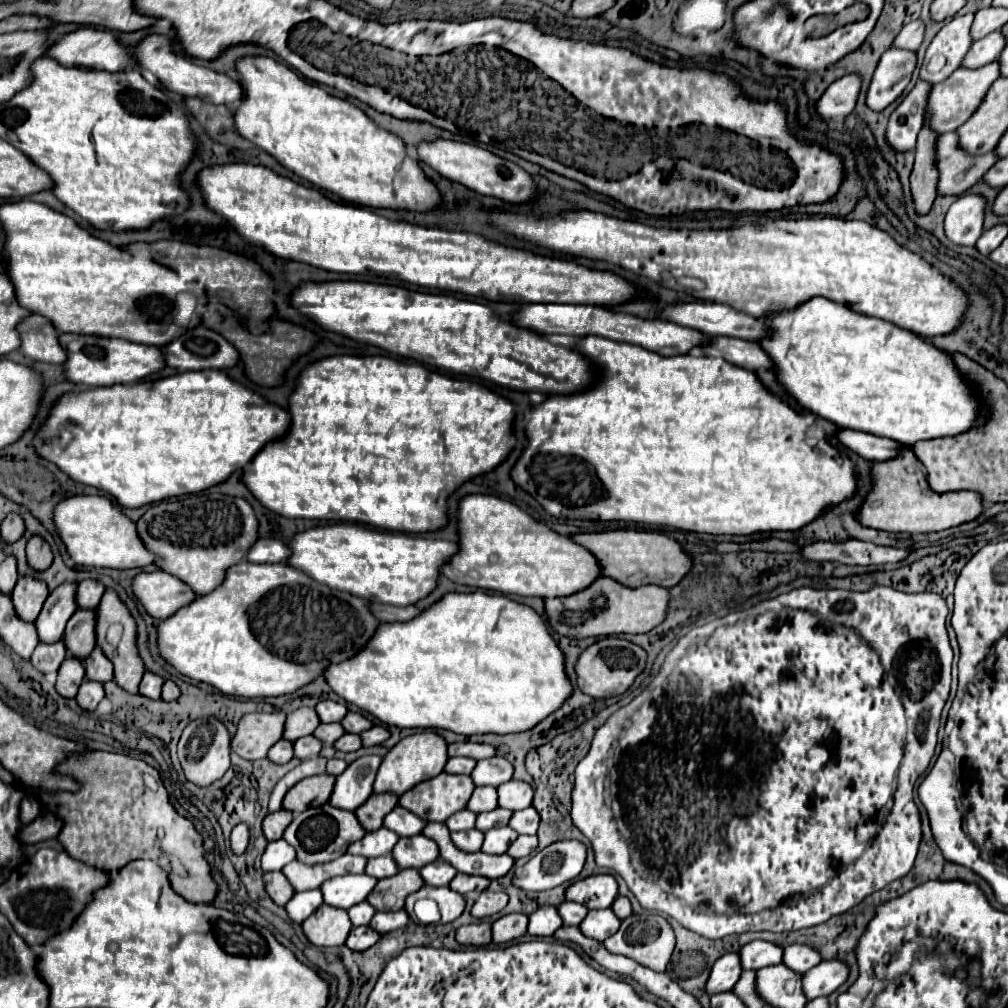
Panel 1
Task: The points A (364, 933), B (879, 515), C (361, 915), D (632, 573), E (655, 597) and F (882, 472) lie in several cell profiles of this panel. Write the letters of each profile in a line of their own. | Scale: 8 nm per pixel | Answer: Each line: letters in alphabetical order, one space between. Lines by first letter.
A
B F
C
D
E

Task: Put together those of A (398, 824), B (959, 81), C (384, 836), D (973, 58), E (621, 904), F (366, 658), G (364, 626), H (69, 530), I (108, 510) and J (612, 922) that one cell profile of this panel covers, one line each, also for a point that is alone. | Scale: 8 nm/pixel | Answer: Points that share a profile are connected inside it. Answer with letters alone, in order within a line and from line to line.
A
B
C
D
E
F
G
H I
J

